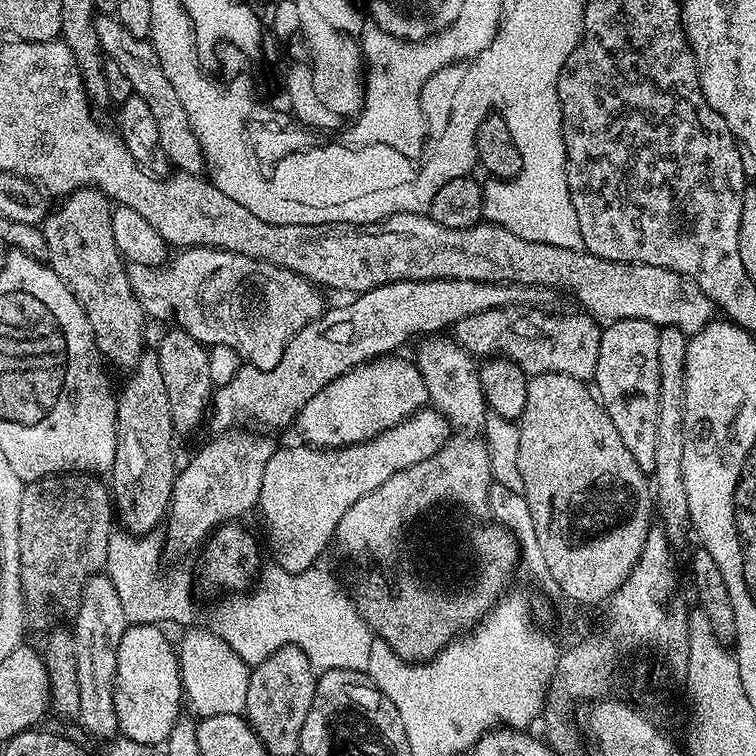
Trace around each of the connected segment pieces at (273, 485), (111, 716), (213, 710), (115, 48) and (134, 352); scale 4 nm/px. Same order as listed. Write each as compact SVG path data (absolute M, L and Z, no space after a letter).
M425 406L398 426L378 434L364 444L351 444L345 448L313 448L307 443L299 442L300 444L294 445L293 448L277 447L270 462L266 462L266 471L262 474L258 505L258 512L264 515L264 524L268 527L264 540L267 551L269 548L274 558L273 563L288 573L301 573L302 570L313 567L326 546L331 545L336 535L336 527L354 502L378 489L392 474L410 466L418 466L418 462L426 462L426 458L438 454L438 450L442 450L442 446L448 443L449 439L448 420L441 412Z
M97 574L89 578L82 590L80 606L75 613L76 657L78 658L78 698L80 699L79 723L84 723L88 732L96 736L112 738L117 735L120 723L114 710L114 690L116 689L116 666L118 664L118 642L122 642L122 634L129 626L126 613L122 610L122 602L118 599L118 590L114 590L114 582L110 582L107 574Z
M196 627L187 629L181 644L178 644L180 678L187 703L190 702L195 710L193 713L202 718L213 717L215 714L245 713L250 666L242 662L242 658L221 636L211 629L200 630Z
M112 14L97 15L96 29L101 52L107 59L118 62L119 69L130 82L132 95L142 98L142 102L150 106L150 111L154 114L154 123L158 125L158 142L162 150L166 150L169 165L181 172L188 172L191 176L201 175L206 168L202 146L192 133L190 120L186 118L186 110L183 109L178 94L169 89L166 70L162 70L162 62L158 62L158 54L152 41L147 38L134 38L134 34L123 28Z
M77 188L57 204L60 205L49 211L42 225L48 251L46 263L84 308L101 357L109 365L131 370L146 351L146 314L138 298L134 298L134 290L130 290L126 261L114 242L114 230L110 230L113 205L96 188Z

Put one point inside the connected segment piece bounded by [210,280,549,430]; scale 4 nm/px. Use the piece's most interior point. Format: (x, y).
(376, 323)

